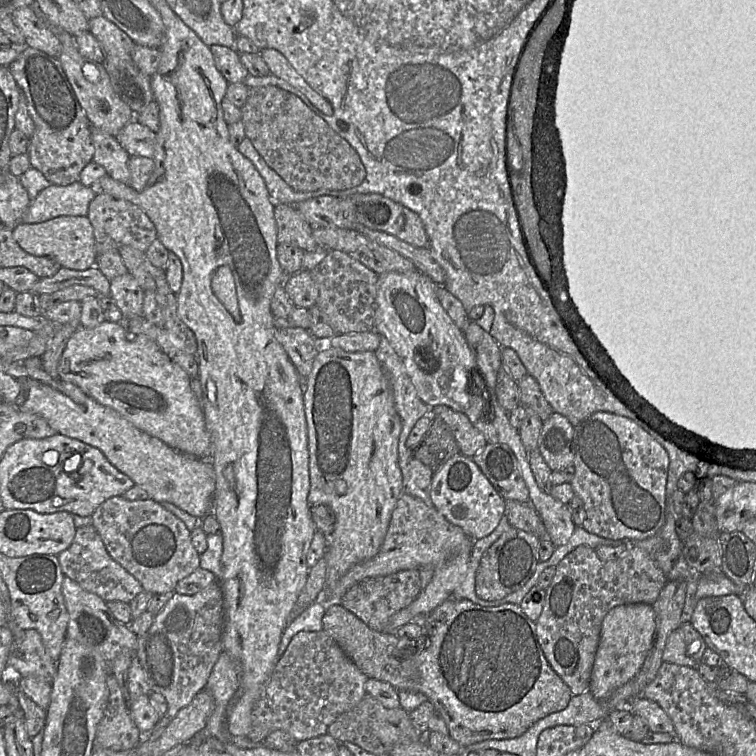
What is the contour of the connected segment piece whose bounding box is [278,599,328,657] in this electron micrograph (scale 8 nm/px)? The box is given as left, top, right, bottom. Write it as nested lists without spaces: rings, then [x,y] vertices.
[[[316,600],[310,604],[302,613],[300,613],[284,630],[279,645],[279,657],[284,653],[292,637],[304,631],[319,631],[323,629],[322,617],[324,615],[328,602]]]

